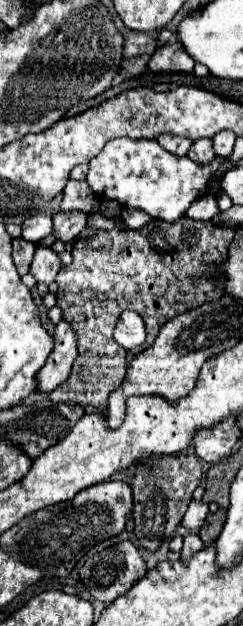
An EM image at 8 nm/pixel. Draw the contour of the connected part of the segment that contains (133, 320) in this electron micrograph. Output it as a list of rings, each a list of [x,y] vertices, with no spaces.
[[[124,310],[116,322],[114,340],[126,350],[132,350],[132,348],[144,344],[146,328],[144,328],[142,318],[132,310]]]

